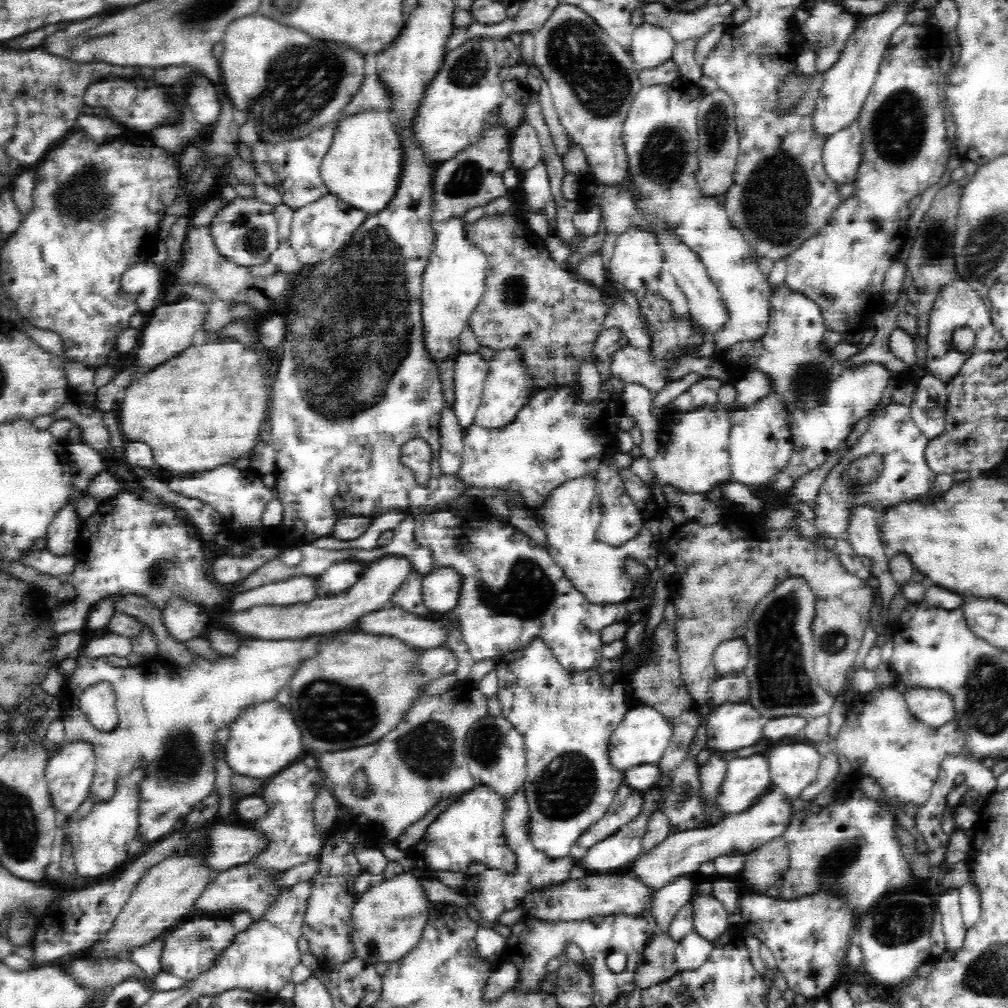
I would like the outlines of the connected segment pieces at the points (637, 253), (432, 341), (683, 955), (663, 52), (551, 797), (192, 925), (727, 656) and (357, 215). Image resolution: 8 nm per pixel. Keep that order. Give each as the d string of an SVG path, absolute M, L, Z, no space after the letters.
M634 226L628 228L617 236L608 268L614 280L634 293L654 286L663 269L656 236Z
M448 217L435 226L436 236L428 255L422 280L422 335L428 353L438 362L449 354L459 354L459 336L485 291L485 254L467 238L464 217Z
M695 931L682 937L675 944L675 962L679 970L696 970L702 966L712 952L712 941Z
M642 23L631 34L630 53L638 70L662 66L672 59L675 42L664 27Z
M534 639L527 648L502 655L495 672L501 716L522 733L526 780L523 788L530 807L530 838L534 846L549 857L569 856L576 839L604 816L623 783L624 773L612 765L608 748L612 732L632 706L626 702L625 683L616 681L611 686L604 686L596 668L588 671L565 670L542 639Z
M194 918L188 922L182 921L172 930L164 934L164 954L160 965L162 971L170 971L174 976L186 981L196 978L201 972L207 971L215 961L215 958L227 947L236 936L235 929L230 924L229 918L220 920L208 920L208 918Z
M743 638L722 642L712 654L712 663L718 677L743 671L748 664L748 654L748 646Z
M328 194L317 202L293 212L290 244L302 264L315 265L324 262L324 260L334 256L341 248L350 244L356 230L363 226L366 218L366 213L354 209L347 203L342 203L336 197Z

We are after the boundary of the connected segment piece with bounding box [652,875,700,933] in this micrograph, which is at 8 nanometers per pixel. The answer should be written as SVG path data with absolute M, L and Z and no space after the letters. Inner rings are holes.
M696 875L677 876L654 892L652 916L659 931L668 932L670 921L676 916L678 909L693 898L699 880Z

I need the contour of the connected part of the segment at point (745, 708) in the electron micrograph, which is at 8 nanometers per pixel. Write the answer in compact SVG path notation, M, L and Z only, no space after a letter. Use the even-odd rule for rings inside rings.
M749 701L718 705L705 723L708 750L716 753L756 744L765 726L761 713Z

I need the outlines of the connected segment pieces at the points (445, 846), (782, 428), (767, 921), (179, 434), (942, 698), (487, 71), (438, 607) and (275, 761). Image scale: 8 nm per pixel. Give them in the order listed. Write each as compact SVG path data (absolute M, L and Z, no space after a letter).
M475 785L470 792L463 794L432 822L422 838L408 854L416 854L418 870L426 875L439 871L465 873L472 863L482 863L488 868L504 872L516 872L516 855L508 848L502 832L502 816L506 800L490 786Z
M766 395L746 409L736 409L729 414L729 478L730 481L757 487L763 485L776 471L779 471L792 454L791 434L785 422L785 412L777 396Z
M744 890L739 898L739 908L745 920L742 928L750 931L771 950L776 959L776 968L784 973L788 981L788 988L806 1000L825 998L836 985L840 964L848 952L849 936L852 935L852 914L849 914L845 904L837 896L828 896L823 892L796 900L780 900L778 897Z
M214 337L192 344L154 372L146 372L136 384L126 388L118 403L118 421L124 438L148 442L156 463L164 472L202 472L228 464L248 454L258 442L262 424L270 418L270 366L262 362L254 348L230 337Z
M907 686L901 695L910 715L930 728L940 728L942 724L954 720L951 696L944 691Z
M508 38L500 40L480 40L466 42L460 48L448 52L444 56L441 67L428 81L424 92L415 108L415 115L409 122L409 138L417 150L423 154L423 162L434 166L456 156L475 141L482 129L487 129L492 123L500 121L513 130L524 121L525 106L528 104L529 86L526 81L528 67L524 63L520 50Z
M450 566L438 567L424 575L422 596L426 607L439 613L454 609L460 598L462 580L462 573Z
M276 698L248 706L232 724L224 748L224 759L234 773L254 778L271 778L301 760L307 752L291 710Z

